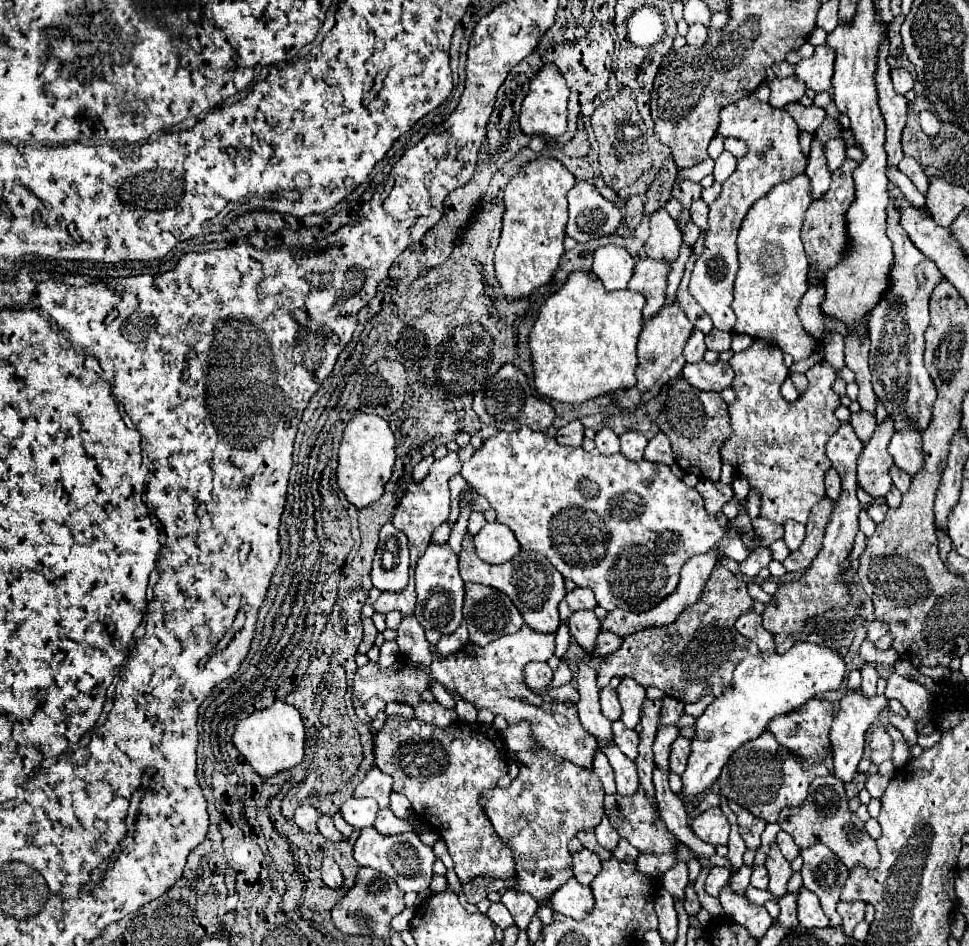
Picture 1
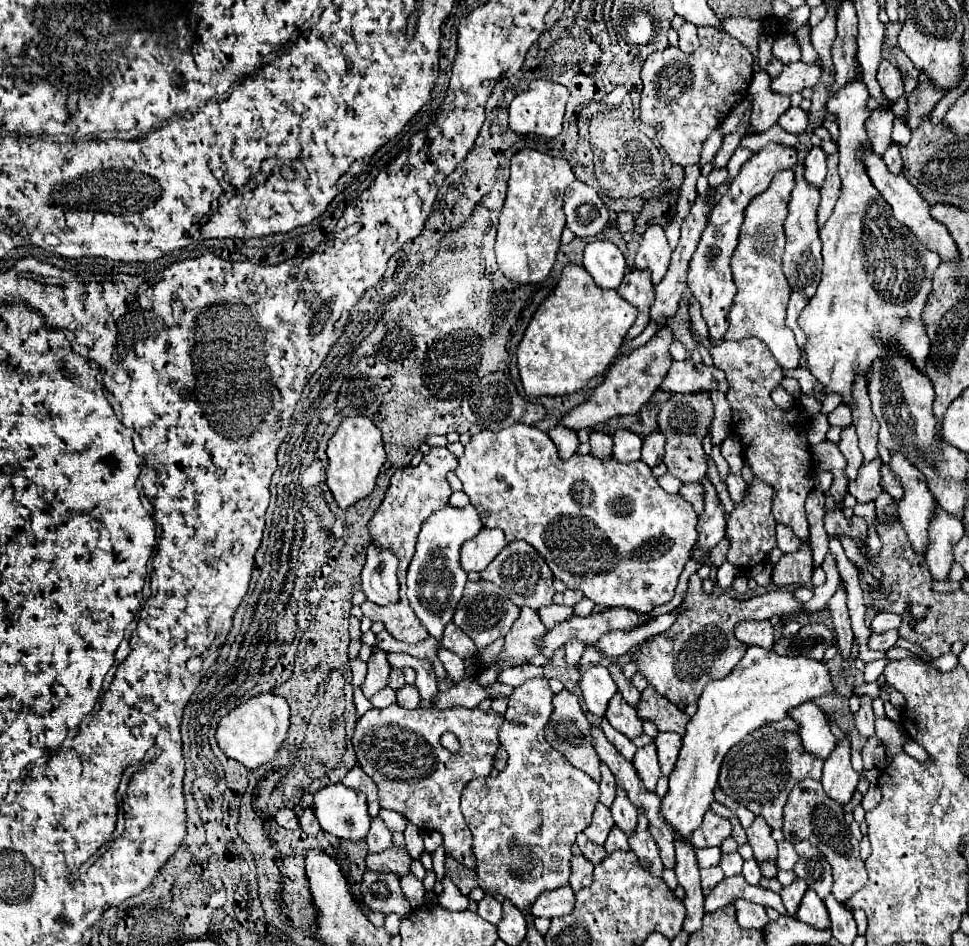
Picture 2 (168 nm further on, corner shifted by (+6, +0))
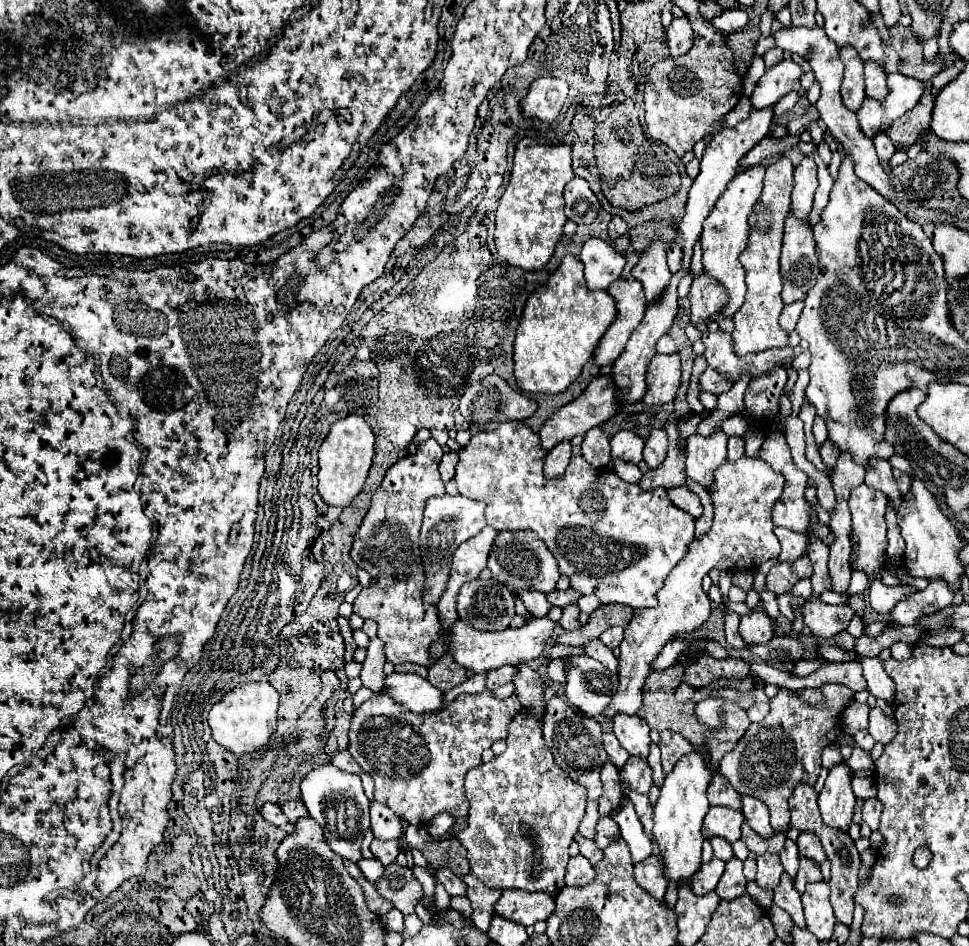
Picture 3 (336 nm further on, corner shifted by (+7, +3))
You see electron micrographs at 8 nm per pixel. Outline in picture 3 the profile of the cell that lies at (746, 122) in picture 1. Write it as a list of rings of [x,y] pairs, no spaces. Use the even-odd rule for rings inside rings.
[[[758,164],[758,166],[752,166],[744,172],[738,172],[728,188],[724,190],[724,194],[718,198],[716,206],[712,208],[710,216],[706,218],[706,224],[704,224],[704,232],[702,232],[702,252],[704,252],[704,274],[712,280],[716,280],[718,284],[724,286],[726,290],[726,296],[728,296],[728,304],[722,306],[718,310],[718,316],[722,318],[732,318],[740,306],[744,304],[744,292],[746,292],[746,284],[744,284],[744,268],[742,264],[738,262],[738,256],[742,254],[742,250],[746,248],[748,244],[748,216],[752,212],[752,206],[756,204],[758,196],[760,196],[760,190],[762,190],[762,180],[764,180],[764,174],[766,174],[766,166]]]

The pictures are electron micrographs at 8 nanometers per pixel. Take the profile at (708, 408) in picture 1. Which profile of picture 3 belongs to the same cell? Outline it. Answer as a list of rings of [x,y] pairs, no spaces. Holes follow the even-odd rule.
[[[692,412],[666,422],[664,430],[668,432],[668,442],[670,442],[668,456],[662,462],[662,466],[658,466],[658,468],[654,468],[654,470],[650,470],[648,474],[642,476],[642,480],[638,482],[642,488],[646,488],[646,490],[648,488],[658,488],[658,486],[674,488],[674,486],[684,484],[684,480],[686,480],[686,442],[680,438],[678,428],[690,416],[692,416]]]

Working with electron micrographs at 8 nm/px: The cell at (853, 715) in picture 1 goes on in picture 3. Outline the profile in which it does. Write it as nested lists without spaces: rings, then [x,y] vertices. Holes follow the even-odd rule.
[[[846,762],[832,766],[826,784],[818,794],[822,820],[834,828],[848,830],[848,824],[852,822],[852,810],[856,804],[856,798],[852,794],[854,774],[856,772]]]

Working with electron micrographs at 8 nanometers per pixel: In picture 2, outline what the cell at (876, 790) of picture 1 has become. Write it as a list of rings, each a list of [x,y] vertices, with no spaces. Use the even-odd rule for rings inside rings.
[[[871,785],[869,791],[863,795],[863,803],[861,803],[861,807],[863,807],[865,811],[871,811],[871,809],[875,809],[875,807],[879,805],[879,799],[881,799],[881,791],[879,791],[879,787],[877,787],[877,785]]]

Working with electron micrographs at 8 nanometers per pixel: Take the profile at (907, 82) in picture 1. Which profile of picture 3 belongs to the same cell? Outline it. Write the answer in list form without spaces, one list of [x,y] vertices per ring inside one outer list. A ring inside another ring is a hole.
[[[874,60],[864,62],[864,76],[866,76],[866,96],[874,100],[884,100],[888,96],[888,72],[882,64],[876,64]]]

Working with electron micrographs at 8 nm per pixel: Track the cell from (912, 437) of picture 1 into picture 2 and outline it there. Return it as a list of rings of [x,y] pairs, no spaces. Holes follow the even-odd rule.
[[[891,453],[889,465],[903,483],[905,495],[897,505],[899,523],[903,525],[911,545],[921,555],[927,553],[929,543],[929,523],[935,517],[935,497],[931,495],[923,473],[913,467],[901,453]]]

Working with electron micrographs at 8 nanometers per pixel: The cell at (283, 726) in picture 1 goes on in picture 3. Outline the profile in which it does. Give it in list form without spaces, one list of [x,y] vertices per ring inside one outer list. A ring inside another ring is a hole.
[[[252,682],[236,686],[218,704],[214,704],[208,714],[212,738],[220,746],[230,750],[234,756],[244,756],[260,750],[268,744],[272,732],[278,726],[278,704],[280,694],[270,686],[270,682]]]

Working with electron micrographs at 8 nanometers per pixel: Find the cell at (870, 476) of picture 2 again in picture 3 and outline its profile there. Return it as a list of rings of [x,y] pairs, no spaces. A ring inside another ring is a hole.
[[[866,484],[856,486],[850,492],[850,514],[852,514],[852,536],[858,540],[858,550],[850,558],[850,564],[854,570],[864,570],[868,578],[882,574],[882,554],[886,550],[886,524],[884,524],[884,510],[886,510],[886,496],[876,490],[868,488]]]

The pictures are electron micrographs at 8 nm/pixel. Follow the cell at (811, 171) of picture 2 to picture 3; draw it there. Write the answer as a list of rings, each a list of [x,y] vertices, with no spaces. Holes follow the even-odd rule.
[[[804,156],[804,160],[794,168],[794,192],[792,192],[792,210],[800,220],[808,220],[814,192],[818,188],[816,178],[816,162],[810,156]]]

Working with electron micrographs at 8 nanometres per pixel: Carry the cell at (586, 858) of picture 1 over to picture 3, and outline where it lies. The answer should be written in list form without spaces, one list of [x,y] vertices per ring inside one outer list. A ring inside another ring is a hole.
[[[582,854],[570,858],[566,868],[566,886],[584,886],[592,880],[594,880],[592,864]]]

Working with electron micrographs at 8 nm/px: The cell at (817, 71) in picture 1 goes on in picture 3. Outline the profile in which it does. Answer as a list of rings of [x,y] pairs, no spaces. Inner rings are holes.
[[[782,60],[780,64],[768,68],[752,92],[752,106],[754,108],[774,106],[784,94],[792,92],[794,82],[800,76],[802,68],[794,60]]]

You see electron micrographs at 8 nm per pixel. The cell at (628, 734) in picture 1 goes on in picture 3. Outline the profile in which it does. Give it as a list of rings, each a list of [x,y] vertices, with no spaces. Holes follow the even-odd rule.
[[[612,732],[604,734],[602,740],[604,740],[604,748],[606,748],[606,752],[608,752],[610,762],[612,762],[616,768],[622,768],[622,766],[626,764],[626,760],[630,758],[630,752],[626,752],[626,748],[622,748],[622,746],[618,744],[618,740],[616,740],[616,736],[614,736]]]

